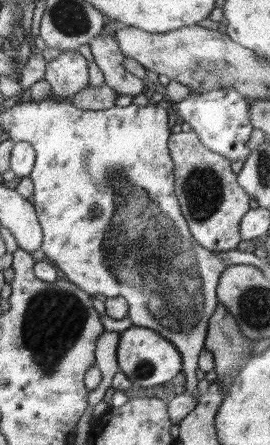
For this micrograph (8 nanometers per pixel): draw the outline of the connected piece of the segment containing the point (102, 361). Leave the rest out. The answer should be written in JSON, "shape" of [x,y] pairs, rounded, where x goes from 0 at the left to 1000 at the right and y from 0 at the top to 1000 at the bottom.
{"shape":[[[381,744],[359,762],[348,816],[378,836],[374,858],[326,885],[330,924],[381,899],[389,879],[419,867],[426,840],[444,834],[430,789],[448,746]]]}

